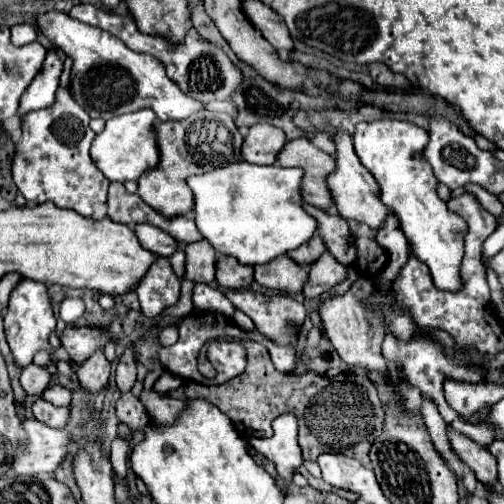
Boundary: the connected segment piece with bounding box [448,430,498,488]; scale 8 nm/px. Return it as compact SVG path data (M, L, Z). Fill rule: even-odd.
M450 430L450 444L454 448L454 452L460 456L460 460L464 464L468 464L474 472L478 482L484 488L496 488L498 484L498 470L496 470L496 458L482 446L474 444L470 438L466 438L464 434L458 434L454 430Z

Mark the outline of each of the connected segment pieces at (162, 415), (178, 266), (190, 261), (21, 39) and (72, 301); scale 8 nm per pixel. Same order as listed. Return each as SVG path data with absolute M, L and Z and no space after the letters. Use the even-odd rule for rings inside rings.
M152 368L146 378L140 400L150 414L150 422L156 424L172 424L172 420L184 410L184 400L172 400L172 398L162 398L152 390L155 381L164 372L164 368Z
M178 244L178 250L174 252L174 256L170 256L170 264L174 272L182 278L182 270L184 270L184 246L182 244Z
M198 240L186 246L186 280L210 284L216 278L216 252L206 244L206 240Z
M14 24L10 30L12 30L12 44L16 46L24 46L36 40L36 28L32 24ZM24 26L30 26L30 30Z
M67 298L60 306L59 315L66 323L77 323L84 310L85 306L81 298Z

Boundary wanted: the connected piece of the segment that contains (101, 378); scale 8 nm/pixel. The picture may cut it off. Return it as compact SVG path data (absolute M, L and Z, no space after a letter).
M96 350L90 360L86 360L80 370L78 370L80 382L86 390L100 390L108 384L108 376L110 376L110 362L104 356L104 350Z

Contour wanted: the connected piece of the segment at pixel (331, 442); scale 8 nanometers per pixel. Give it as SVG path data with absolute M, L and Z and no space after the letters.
M244 340L244 348L248 352L248 366L244 374L220 386L188 382L184 386L186 398L204 398L216 404L244 438L270 438L272 420L290 412L298 418L300 444L306 462L314 462L324 452L338 452L360 460L364 466L370 464L368 452L384 428L386 412L378 398L376 384L366 378L364 372L346 372L336 378L328 378L312 370L304 374L282 374L274 368L270 354L260 342Z

